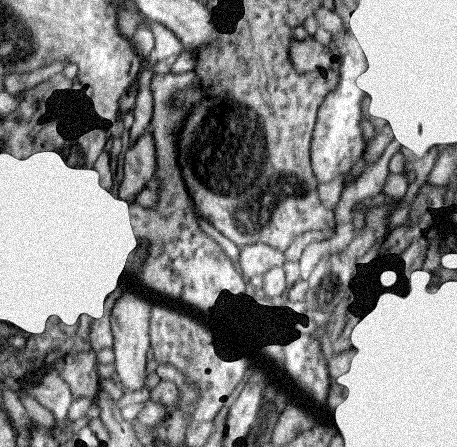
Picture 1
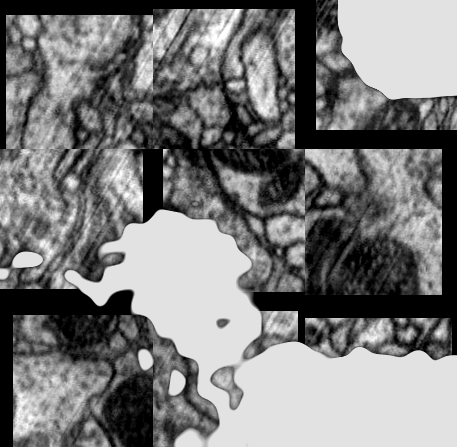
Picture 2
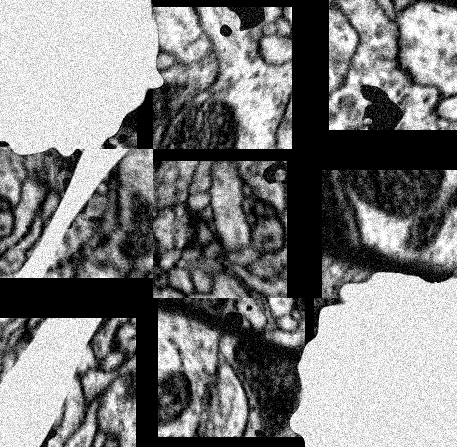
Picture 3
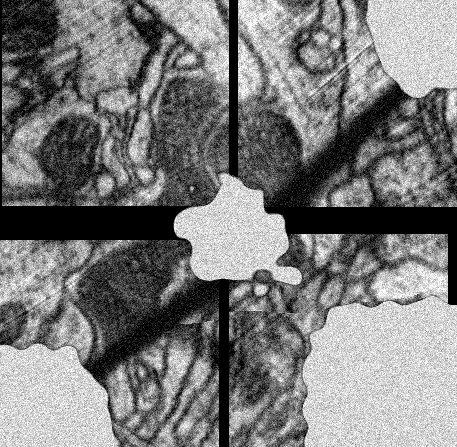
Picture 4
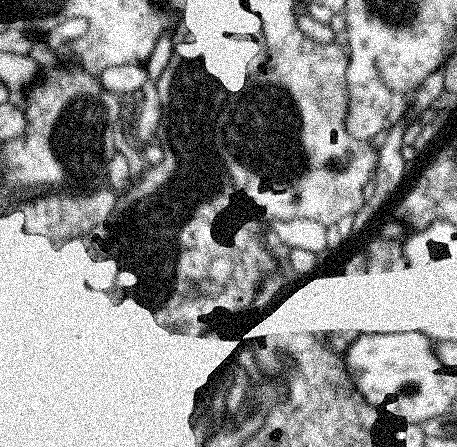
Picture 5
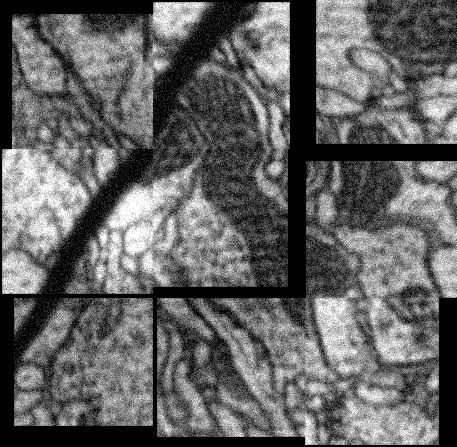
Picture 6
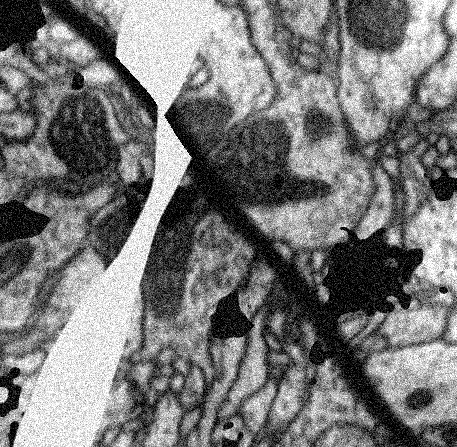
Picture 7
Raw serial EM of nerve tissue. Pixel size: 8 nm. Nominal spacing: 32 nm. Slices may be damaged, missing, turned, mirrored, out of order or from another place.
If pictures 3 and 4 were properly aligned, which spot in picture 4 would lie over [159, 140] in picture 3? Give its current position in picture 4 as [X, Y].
[197, 137]

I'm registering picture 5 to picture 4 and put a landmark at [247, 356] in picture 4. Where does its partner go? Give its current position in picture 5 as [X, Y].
[241, 378]

